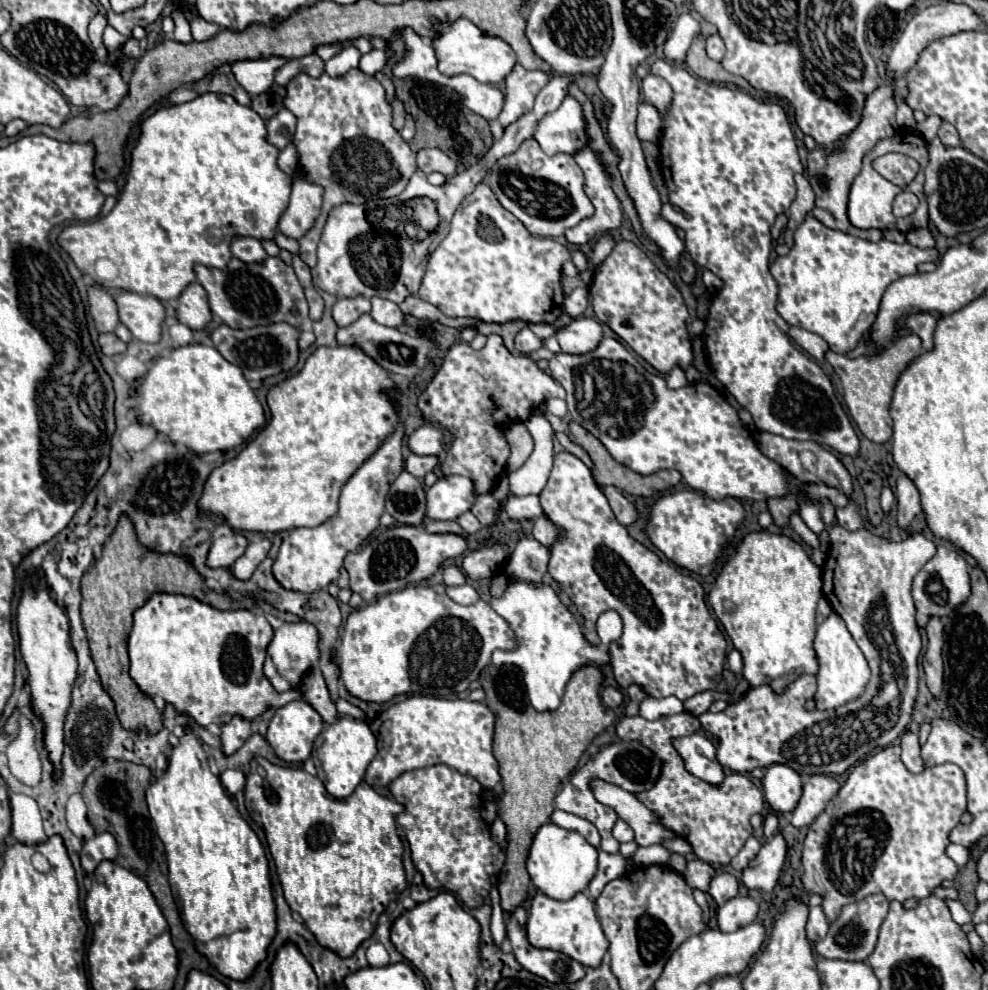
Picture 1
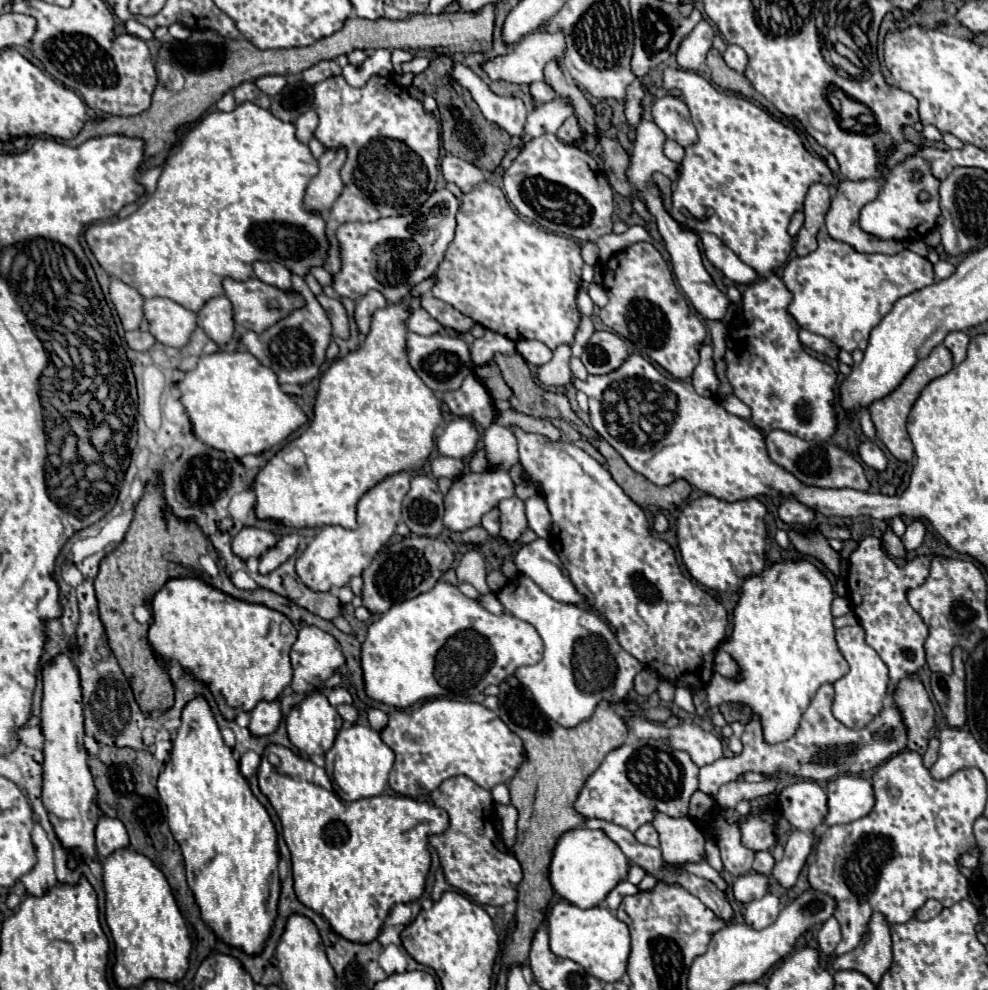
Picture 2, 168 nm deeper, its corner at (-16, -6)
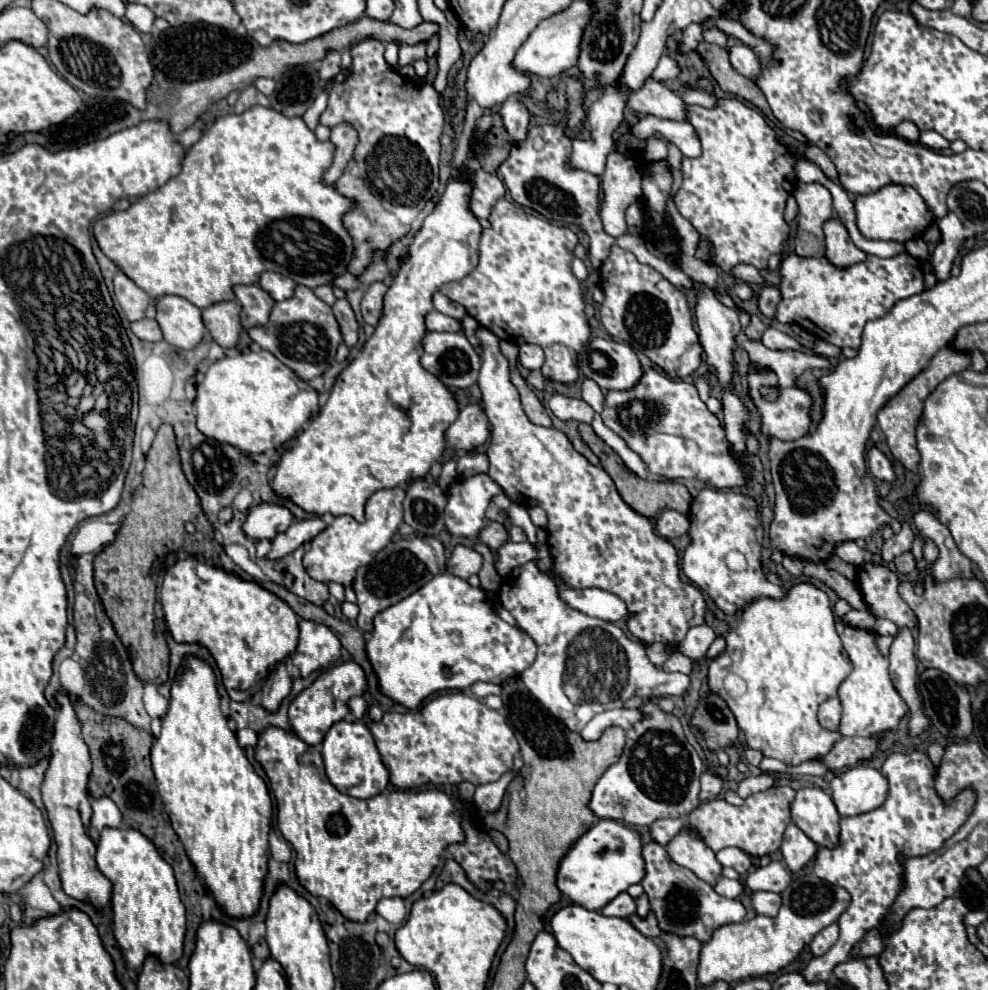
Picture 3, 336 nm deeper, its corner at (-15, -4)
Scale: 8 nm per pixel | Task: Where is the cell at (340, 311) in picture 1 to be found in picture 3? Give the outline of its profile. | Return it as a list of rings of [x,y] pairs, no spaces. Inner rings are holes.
[[[373,282],[367,290],[365,296],[361,300],[361,314],[365,324],[375,326],[379,316],[381,316],[381,308],[383,308],[383,294],[385,294],[387,286],[383,282]]]

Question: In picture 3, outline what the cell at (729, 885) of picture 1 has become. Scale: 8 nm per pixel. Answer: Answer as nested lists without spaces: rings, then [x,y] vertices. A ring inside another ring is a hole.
[[[771,862],[769,866],[759,866],[745,878],[745,888],[751,892],[777,892],[781,894],[791,882],[791,872],[781,862]]]

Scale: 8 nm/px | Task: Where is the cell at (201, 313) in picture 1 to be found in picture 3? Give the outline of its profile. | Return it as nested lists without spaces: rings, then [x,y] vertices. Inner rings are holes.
[[[235,300],[215,302],[203,310],[203,324],[219,346],[233,348],[237,344],[239,332],[241,332],[239,312],[241,312],[241,306]]]

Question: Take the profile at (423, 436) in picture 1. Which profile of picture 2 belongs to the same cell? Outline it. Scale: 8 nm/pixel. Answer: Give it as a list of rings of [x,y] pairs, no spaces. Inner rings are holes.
[[[456,418],[444,428],[444,432],[438,436],[436,444],[438,444],[438,450],[442,456],[464,460],[476,452],[478,438],[480,436],[478,436],[478,430],[472,420]]]

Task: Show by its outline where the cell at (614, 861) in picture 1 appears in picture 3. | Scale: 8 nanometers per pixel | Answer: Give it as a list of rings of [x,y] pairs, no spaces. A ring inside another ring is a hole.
[[[621,892],[619,896],[615,896],[609,904],[605,904],[601,908],[601,912],[605,916],[619,916],[619,918],[629,918],[633,912],[635,912],[635,900],[627,894],[627,892]]]

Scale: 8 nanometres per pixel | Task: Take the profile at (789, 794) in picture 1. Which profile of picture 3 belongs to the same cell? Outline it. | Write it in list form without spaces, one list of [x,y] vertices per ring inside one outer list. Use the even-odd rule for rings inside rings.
[[[817,786],[799,788],[791,804],[791,818],[817,846],[835,846],[841,816],[825,790]]]

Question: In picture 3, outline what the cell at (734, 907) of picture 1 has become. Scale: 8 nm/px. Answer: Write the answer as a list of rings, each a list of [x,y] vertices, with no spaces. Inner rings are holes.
[[[755,892],[751,898],[751,904],[757,914],[773,918],[779,912],[781,906],[781,896],[775,892]]]

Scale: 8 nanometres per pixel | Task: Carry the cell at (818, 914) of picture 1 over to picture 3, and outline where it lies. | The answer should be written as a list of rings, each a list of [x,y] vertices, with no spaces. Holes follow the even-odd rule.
[[[831,924],[827,928],[823,928],[813,940],[811,940],[811,952],[813,956],[823,956],[839,938],[839,926],[837,924]]]

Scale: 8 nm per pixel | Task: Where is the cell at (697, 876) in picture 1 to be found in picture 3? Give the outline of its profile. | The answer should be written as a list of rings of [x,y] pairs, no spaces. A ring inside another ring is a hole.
[[[657,842],[645,844],[641,854],[645,858],[645,876],[641,880],[641,886],[649,894],[651,910],[655,912],[661,930],[675,932],[679,936],[695,936],[701,942],[707,942],[719,926],[741,922],[745,918],[745,906],[739,900],[719,896],[715,890],[711,890],[711,884],[697,878],[691,870],[675,864],[669,858],[667,850]]]

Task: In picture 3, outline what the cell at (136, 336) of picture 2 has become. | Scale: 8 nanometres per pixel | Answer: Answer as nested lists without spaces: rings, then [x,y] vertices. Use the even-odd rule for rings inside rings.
[[[139,320],[139,322],[133,322],[131,324],[131,330],[133,334],[139,338],[139,340],[145,340],[145,342],[159,342],[163,340],[161,336],[161,330],[159,330],[159,324],[155,320]]]

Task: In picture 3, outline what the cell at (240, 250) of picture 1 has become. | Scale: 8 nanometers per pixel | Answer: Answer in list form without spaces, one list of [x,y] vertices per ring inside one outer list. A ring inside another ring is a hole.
[[[263,272],[259,276],[259,286],[271,294],[273,300],[287,300],[295,290],[295,282],[277,272]]]

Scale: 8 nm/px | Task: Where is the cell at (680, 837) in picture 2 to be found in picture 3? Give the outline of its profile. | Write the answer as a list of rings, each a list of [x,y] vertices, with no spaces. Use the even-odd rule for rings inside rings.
[[[687,826],[681,828],[681,832],[673,836],[665,848],[673,862],[683,868],[689,868],[701,880],[715,884],[715,878],[719,878],[721,866],[715,858],[715,852],[701,838],[693,836]]]

